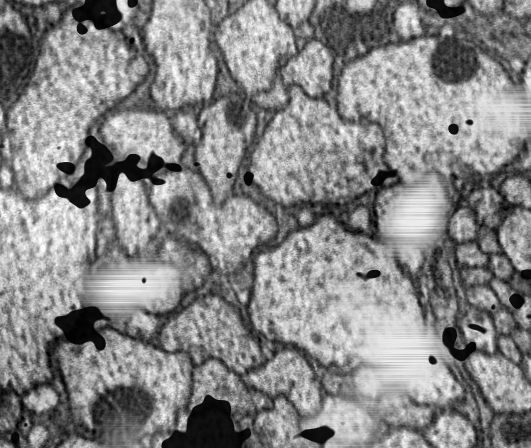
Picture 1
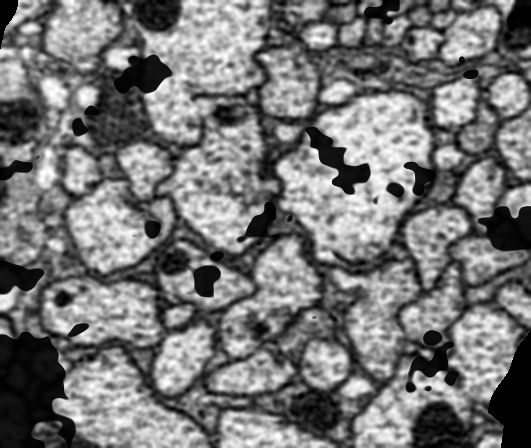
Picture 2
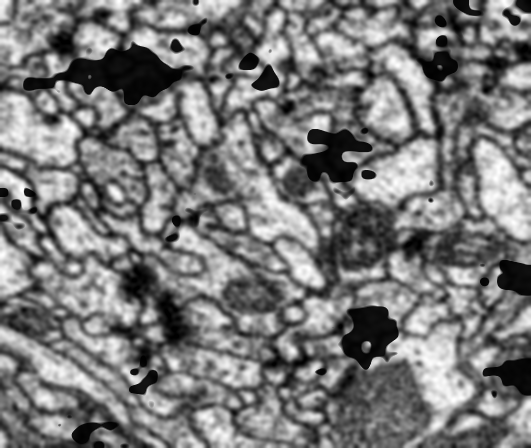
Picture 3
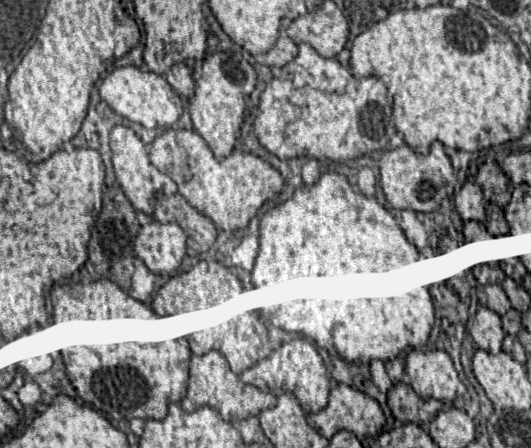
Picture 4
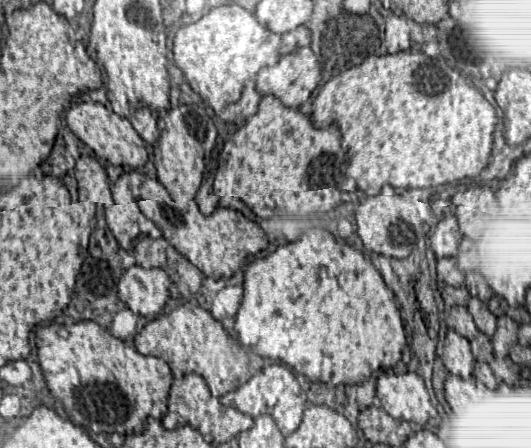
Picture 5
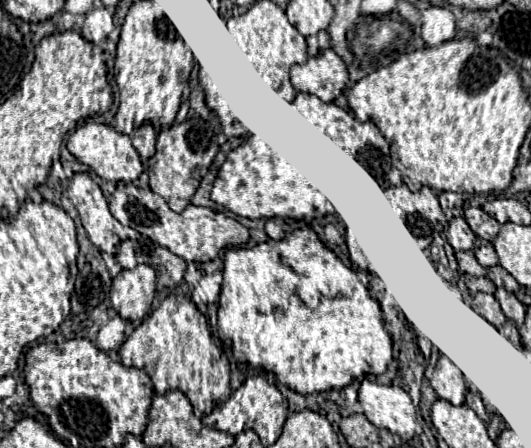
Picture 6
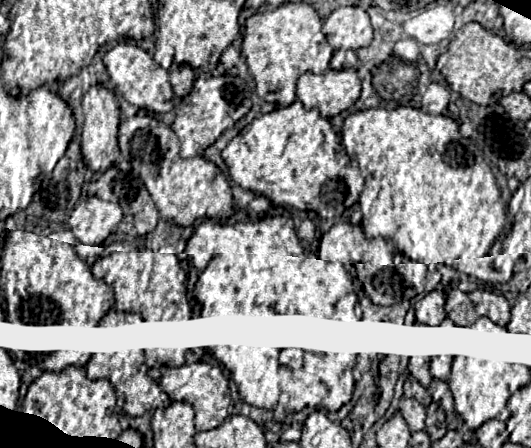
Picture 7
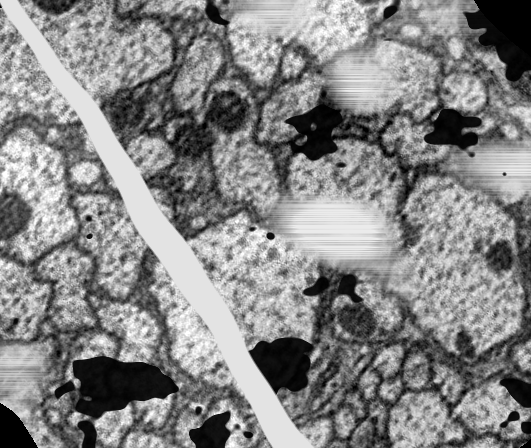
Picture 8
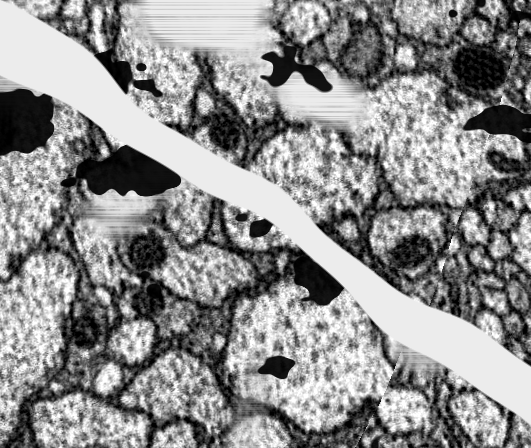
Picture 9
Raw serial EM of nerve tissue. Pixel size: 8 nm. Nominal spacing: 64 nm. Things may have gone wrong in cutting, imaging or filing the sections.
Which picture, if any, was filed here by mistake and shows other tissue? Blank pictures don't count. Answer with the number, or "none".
3

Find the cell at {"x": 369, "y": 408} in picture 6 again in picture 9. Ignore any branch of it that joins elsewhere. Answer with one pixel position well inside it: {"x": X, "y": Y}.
{"x": 402, "y": 410}

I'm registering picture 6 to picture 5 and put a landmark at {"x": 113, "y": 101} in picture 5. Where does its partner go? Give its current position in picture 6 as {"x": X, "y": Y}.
{"x": 118, "y": 122}

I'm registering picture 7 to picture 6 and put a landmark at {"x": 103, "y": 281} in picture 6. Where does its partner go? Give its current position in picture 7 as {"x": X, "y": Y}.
{"x": 70, "y": 195}

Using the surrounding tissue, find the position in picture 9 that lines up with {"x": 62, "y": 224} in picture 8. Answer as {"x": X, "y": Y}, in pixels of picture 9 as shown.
{"x": 137, "y": 427}

